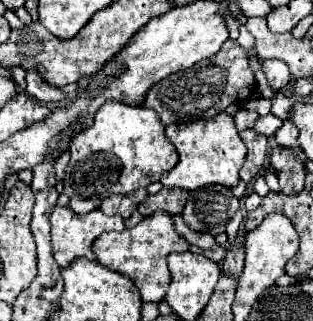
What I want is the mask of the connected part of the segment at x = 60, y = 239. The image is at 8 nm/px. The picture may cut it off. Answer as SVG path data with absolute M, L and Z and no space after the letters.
M55 207L55 211L51 213L51 239L53 239L53 255L55 255L55 261L59 263L61 269L65 269L75 259L81 259L81 257L95 259L95 253L91 251L93 241L101 233L105 233L105 231L123 231L123 229L125 229L123 219L119 219L119 217L107 217L99 209L95 209L95 211L87 213L87 215L77 215L69 207Z

